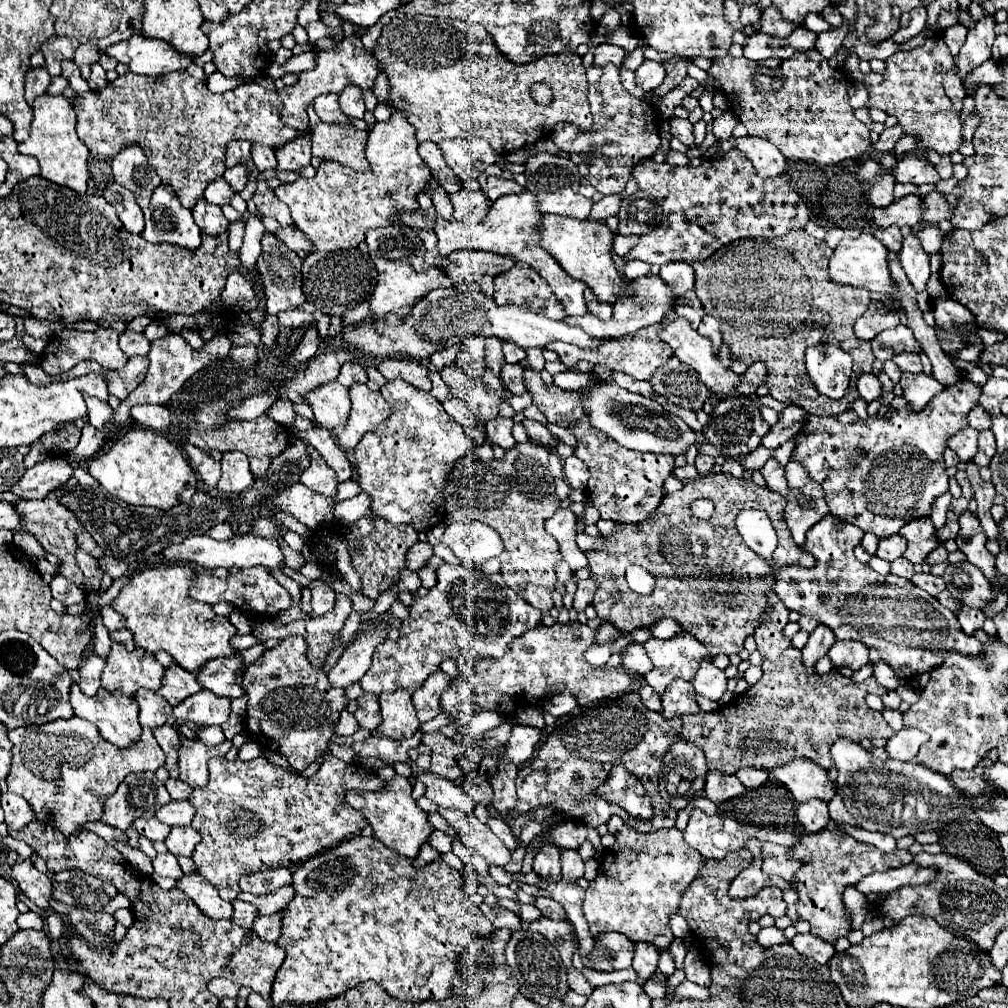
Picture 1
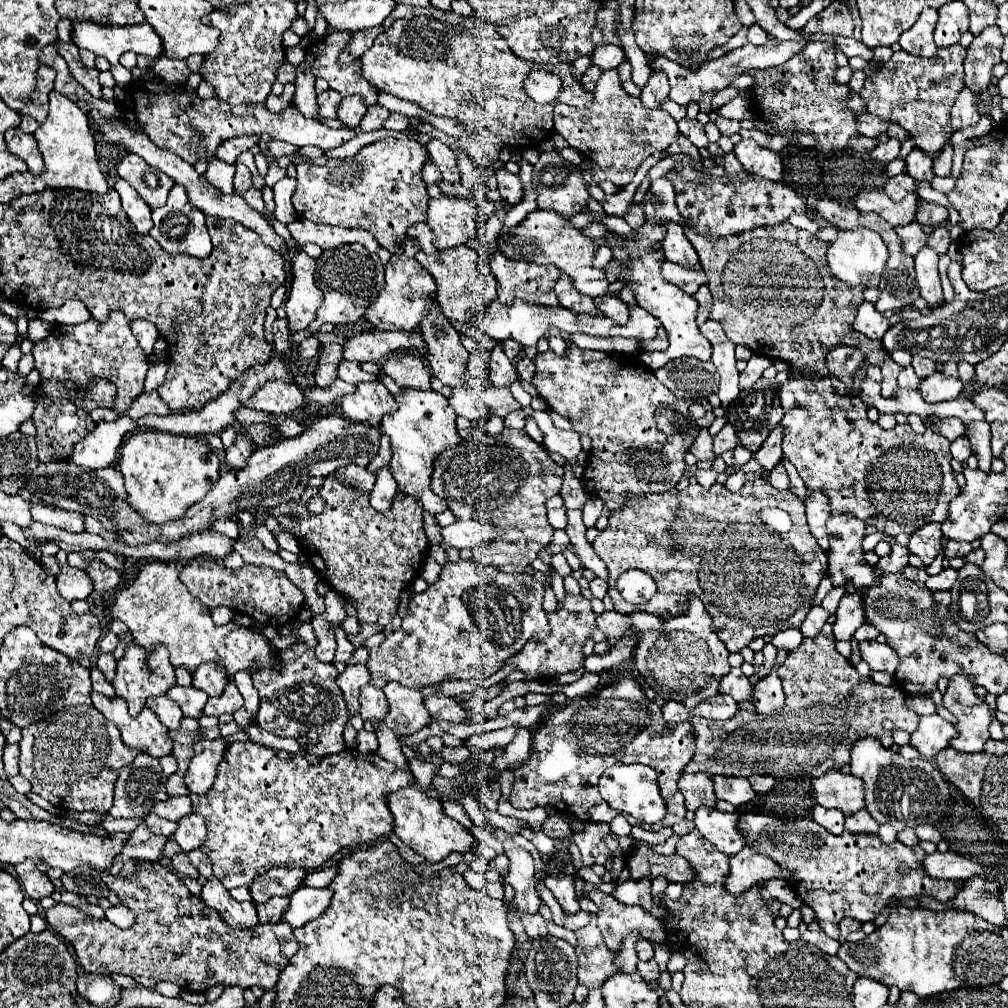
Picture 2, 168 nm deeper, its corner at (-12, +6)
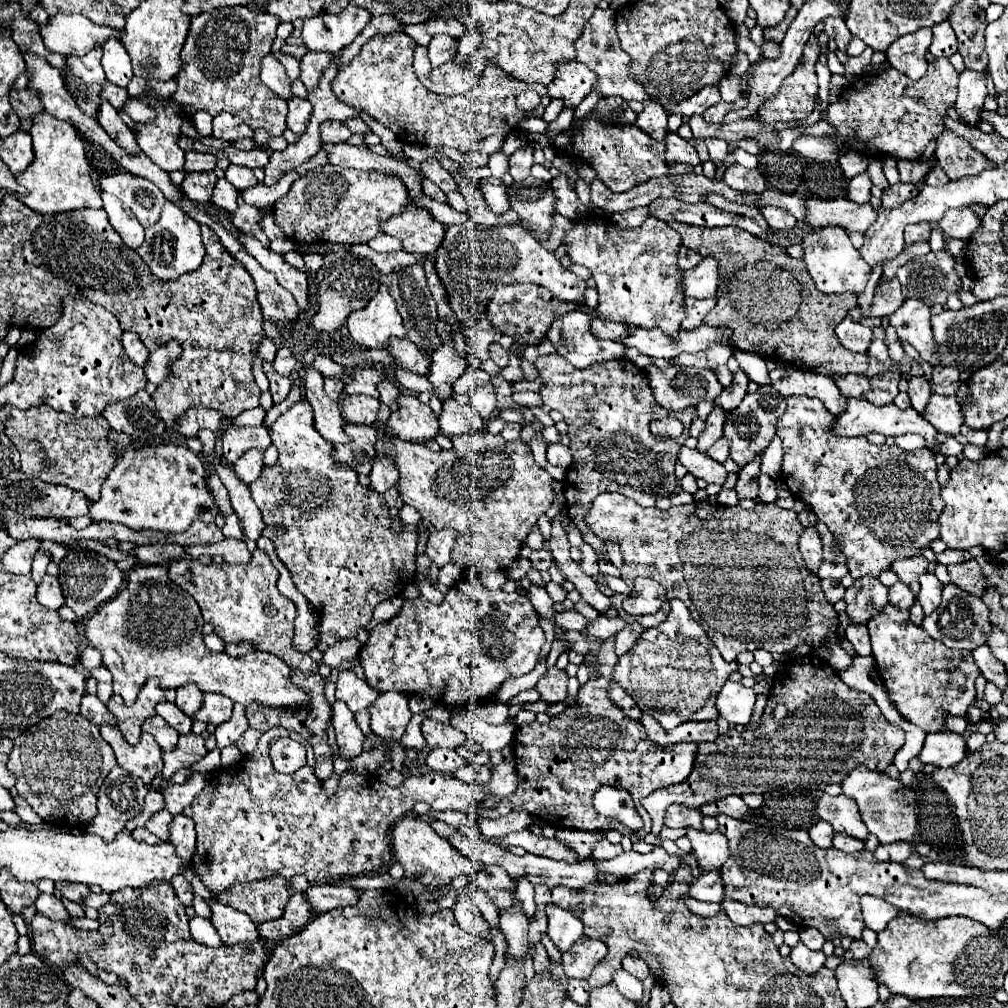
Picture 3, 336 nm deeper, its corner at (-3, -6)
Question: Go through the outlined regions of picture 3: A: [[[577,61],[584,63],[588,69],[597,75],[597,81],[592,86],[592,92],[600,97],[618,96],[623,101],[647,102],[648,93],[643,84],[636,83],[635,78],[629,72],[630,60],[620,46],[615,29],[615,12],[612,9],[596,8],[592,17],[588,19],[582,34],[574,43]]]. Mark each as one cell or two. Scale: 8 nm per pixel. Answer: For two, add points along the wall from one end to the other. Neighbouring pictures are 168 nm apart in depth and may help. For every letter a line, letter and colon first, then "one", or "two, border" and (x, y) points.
A: one

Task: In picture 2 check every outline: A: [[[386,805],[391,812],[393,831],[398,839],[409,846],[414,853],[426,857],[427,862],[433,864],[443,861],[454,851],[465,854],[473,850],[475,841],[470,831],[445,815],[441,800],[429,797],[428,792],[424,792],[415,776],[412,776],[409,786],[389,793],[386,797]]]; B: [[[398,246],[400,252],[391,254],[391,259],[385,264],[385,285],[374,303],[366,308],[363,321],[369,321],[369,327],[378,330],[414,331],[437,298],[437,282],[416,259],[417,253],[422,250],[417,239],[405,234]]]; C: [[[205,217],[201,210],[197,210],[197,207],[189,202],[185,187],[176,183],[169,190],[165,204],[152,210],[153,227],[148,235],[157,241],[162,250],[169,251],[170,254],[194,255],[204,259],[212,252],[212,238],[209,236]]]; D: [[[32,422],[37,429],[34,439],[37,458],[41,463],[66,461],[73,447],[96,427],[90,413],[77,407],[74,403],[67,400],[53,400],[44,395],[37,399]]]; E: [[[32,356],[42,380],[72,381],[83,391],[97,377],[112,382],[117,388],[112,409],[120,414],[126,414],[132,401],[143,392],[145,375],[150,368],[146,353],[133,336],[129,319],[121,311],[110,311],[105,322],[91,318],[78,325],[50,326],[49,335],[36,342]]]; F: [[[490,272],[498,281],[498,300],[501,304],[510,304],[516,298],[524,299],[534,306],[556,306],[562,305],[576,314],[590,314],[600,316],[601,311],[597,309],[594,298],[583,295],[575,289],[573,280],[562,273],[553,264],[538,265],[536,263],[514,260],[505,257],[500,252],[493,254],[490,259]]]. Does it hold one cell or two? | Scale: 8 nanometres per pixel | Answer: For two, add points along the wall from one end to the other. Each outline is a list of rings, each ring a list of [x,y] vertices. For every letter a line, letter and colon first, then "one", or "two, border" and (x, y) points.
A: one
B: one
C: one
D: one
E: one
F: two, border (560, 271), (559, 277), (553, 286), (559, 304)

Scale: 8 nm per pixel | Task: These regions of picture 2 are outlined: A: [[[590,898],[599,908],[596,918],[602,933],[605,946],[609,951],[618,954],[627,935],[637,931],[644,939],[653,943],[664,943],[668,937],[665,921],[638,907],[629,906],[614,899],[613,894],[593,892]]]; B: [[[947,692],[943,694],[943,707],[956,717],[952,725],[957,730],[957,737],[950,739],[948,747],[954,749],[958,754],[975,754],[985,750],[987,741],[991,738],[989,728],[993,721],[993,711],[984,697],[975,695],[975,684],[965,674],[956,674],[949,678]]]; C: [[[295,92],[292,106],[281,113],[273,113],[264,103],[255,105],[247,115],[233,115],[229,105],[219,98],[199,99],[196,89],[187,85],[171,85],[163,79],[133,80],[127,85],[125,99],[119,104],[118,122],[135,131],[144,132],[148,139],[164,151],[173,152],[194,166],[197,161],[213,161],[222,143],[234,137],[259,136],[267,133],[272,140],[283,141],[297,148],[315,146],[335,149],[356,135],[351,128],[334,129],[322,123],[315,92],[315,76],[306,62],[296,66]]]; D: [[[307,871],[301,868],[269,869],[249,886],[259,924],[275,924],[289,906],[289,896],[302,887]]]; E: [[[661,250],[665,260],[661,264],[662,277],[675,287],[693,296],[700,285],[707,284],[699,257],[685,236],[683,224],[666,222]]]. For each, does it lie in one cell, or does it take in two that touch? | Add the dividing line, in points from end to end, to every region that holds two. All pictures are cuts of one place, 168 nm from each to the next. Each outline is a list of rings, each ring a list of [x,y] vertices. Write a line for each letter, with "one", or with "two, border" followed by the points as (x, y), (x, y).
A: one
B: one
C: two, border (293, 104), (304, 116), (319, 120)
D: two, border (287, 898), (285, 896), (276, 896), (255, 904)
E: two, border (665, 260), (685, 267), (701, 268)

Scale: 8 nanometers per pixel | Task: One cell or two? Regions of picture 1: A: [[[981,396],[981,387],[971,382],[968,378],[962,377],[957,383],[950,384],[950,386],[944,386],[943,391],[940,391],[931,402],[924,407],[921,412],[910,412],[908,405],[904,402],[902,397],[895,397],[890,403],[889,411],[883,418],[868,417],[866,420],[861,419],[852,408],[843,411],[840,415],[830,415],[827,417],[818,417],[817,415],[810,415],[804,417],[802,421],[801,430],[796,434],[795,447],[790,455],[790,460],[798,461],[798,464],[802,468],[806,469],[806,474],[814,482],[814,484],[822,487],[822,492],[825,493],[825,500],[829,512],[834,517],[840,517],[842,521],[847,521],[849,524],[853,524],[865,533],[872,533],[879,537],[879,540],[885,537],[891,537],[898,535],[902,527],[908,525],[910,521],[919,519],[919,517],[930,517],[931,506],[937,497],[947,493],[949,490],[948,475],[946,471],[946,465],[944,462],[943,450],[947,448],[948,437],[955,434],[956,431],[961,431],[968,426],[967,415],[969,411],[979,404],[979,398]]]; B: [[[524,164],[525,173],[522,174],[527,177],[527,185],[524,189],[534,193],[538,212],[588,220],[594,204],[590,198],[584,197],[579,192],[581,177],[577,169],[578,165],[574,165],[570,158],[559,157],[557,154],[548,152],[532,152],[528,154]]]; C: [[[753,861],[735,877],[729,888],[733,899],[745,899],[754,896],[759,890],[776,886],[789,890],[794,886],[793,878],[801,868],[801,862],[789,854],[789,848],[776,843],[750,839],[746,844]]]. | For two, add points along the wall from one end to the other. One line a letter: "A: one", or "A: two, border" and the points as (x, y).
A: one
B: one
C: two, border (761, 842), (760, 868), (769, 876), (781, 878), (789, 886)

